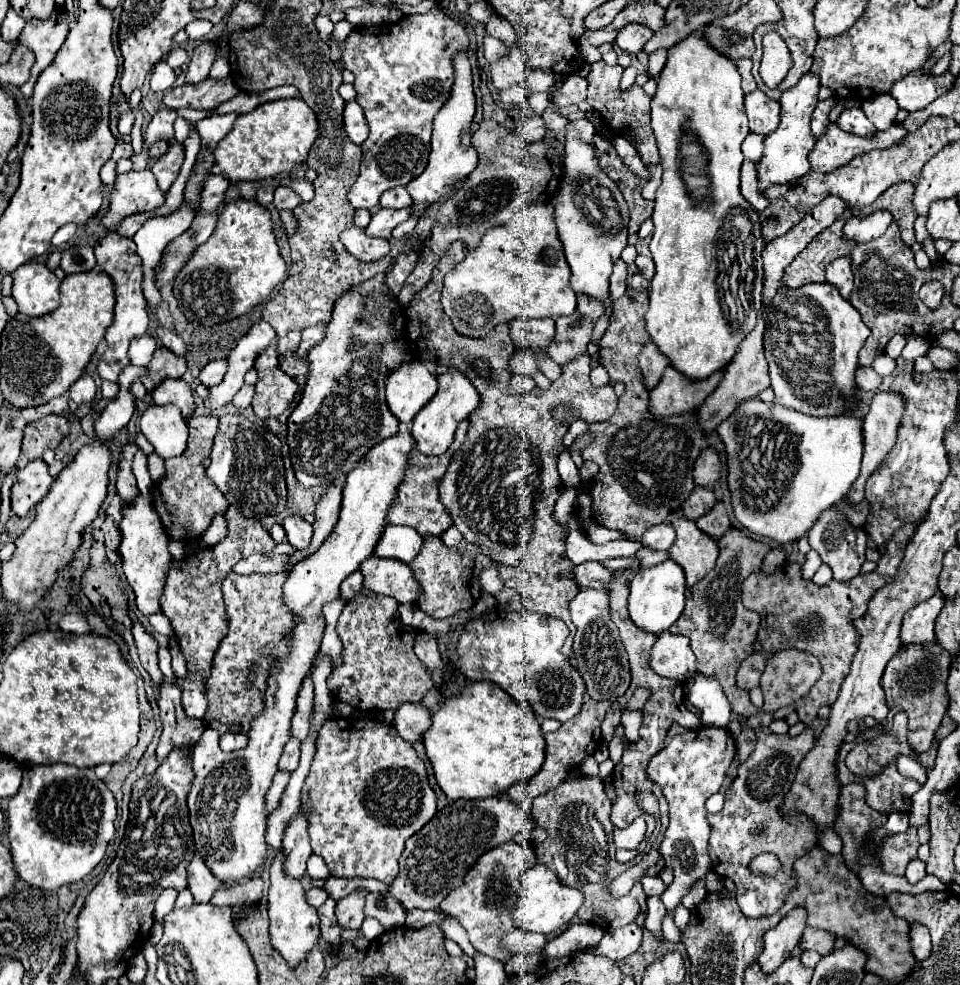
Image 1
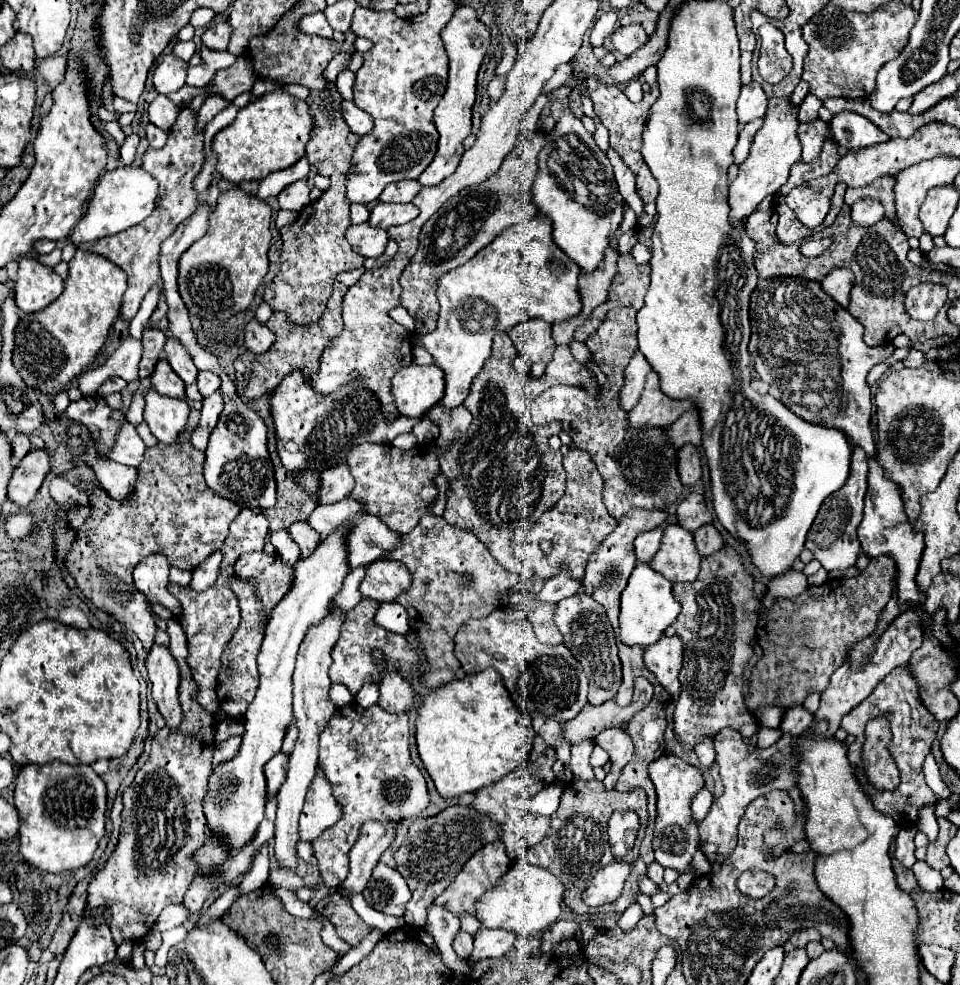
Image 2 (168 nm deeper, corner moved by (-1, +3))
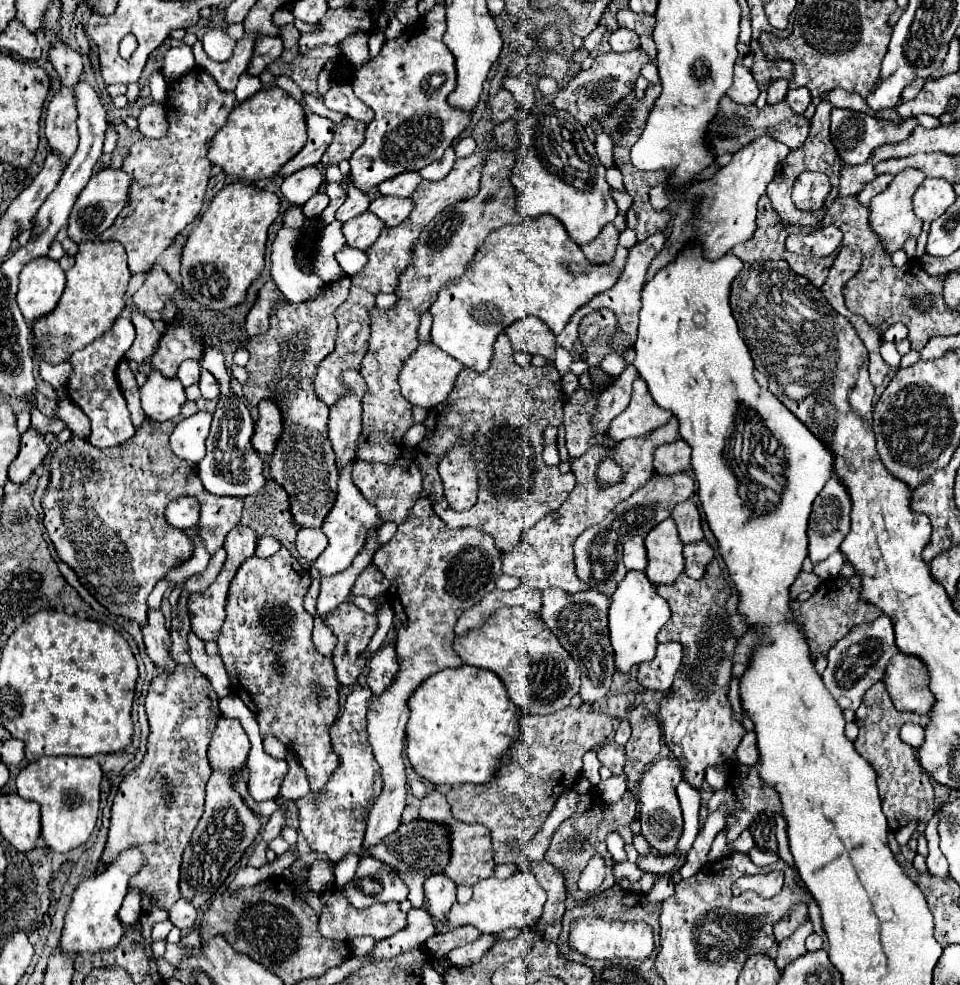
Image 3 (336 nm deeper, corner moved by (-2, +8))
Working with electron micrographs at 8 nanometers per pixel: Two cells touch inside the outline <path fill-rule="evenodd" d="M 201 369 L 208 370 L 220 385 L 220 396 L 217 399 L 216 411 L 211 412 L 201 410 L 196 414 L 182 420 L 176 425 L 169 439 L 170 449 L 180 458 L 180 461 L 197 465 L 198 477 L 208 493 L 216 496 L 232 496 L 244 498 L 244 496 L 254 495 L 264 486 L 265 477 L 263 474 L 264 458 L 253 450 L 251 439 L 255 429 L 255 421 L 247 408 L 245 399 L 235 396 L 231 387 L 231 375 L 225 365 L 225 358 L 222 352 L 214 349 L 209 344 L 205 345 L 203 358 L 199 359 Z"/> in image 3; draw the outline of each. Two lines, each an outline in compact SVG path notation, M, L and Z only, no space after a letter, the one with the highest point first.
M209 344L205 345L203 358L199 359L201 369L208 370L220 385L220 396L217 399L216 411L213 413L208 438L206 438L206 455L197 465L198 477L208 493L216 496L244 498L254 495L264 486L264 458L253 450L251 439L255 421L247 408L245 399L235 396L231 387L231 375L225 365L222 352Z
M201 410L182 420L176 425L169 439L170 449L180 461L198 465L206 455L206 438L208 438L213 415Z

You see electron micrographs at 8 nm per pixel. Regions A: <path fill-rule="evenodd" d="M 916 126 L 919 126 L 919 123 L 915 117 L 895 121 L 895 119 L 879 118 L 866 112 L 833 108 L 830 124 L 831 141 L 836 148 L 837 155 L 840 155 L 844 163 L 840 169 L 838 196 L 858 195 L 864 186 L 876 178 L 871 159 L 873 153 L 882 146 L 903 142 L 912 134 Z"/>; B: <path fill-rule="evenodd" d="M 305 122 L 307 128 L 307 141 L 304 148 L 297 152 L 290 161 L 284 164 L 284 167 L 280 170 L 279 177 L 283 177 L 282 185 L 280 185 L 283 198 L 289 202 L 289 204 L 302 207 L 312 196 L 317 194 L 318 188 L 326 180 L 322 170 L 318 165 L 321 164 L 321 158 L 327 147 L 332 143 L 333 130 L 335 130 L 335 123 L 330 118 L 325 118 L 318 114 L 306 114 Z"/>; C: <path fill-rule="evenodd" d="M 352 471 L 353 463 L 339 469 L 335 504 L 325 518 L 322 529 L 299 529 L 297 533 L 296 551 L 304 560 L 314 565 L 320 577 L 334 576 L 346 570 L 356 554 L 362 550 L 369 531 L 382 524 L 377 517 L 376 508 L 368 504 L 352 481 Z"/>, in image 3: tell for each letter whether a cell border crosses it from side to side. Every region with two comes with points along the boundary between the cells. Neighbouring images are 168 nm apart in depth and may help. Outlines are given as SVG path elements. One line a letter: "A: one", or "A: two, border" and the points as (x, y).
A: two, border (870, 159), (868, 158), (862, 164), (844, 164)
B: two, border (317, 165), (306, 165), (283, 177)
C: two, border (321, 529), (320, 531), (326, 538), (326, 545), (311, 563)

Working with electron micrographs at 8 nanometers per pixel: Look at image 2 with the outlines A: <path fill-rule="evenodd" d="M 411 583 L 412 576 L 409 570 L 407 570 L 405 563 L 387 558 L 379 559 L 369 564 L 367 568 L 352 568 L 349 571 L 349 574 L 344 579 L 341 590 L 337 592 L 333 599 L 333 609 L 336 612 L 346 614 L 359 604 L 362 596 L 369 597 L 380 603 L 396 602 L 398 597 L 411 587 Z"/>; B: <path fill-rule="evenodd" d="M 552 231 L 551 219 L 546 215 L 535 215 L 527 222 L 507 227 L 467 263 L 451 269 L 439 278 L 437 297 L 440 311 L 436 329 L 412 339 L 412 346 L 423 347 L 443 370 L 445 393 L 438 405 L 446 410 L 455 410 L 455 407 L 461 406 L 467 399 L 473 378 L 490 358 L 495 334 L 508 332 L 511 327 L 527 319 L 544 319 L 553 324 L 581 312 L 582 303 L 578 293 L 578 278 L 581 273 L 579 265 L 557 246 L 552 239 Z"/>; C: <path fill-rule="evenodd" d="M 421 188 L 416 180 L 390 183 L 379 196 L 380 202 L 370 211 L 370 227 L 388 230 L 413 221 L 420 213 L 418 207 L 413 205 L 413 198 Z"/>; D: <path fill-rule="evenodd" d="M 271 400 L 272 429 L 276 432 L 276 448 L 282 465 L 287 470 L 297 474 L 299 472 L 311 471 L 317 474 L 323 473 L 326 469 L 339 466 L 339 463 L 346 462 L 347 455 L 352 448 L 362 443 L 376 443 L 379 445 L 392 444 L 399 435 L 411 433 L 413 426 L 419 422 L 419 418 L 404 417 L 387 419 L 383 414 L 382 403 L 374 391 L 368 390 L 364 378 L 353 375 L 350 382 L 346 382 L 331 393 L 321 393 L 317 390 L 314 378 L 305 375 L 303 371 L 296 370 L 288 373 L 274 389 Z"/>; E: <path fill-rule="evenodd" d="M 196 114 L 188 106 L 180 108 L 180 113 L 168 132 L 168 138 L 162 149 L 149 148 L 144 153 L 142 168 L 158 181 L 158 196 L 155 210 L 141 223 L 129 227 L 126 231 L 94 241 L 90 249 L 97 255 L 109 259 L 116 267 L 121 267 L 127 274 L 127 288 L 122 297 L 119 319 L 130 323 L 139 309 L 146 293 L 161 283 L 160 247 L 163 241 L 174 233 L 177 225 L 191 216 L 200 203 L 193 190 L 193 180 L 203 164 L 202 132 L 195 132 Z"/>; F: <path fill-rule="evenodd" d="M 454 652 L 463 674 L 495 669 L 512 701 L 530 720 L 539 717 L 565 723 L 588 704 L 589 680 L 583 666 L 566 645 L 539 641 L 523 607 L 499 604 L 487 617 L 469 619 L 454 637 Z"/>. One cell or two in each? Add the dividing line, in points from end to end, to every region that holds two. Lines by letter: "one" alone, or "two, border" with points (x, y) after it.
A: two, border (366, 568), (364, 577), (358, 586), (359, 592), (362, 595)
B: one
C: two, border (380, 202), (396, 202), (412, 202)
D: one
E: one
F: one

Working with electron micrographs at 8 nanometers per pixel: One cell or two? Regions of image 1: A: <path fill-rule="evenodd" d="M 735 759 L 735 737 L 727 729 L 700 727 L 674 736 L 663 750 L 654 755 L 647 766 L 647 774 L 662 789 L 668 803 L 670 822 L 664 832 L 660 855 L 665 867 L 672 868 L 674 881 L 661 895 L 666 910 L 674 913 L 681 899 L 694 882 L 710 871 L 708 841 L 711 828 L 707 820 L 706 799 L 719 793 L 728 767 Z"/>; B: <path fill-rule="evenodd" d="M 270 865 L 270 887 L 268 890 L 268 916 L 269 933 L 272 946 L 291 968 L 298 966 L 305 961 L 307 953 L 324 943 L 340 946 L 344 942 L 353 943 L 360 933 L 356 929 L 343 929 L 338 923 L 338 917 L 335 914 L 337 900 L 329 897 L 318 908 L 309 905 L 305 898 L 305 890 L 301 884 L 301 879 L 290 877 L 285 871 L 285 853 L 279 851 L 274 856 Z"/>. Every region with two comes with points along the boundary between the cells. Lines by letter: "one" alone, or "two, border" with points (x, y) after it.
A: one
B: two, border (317, 908), (316, 913), (319, 919), (318, 928), (321, 939)

